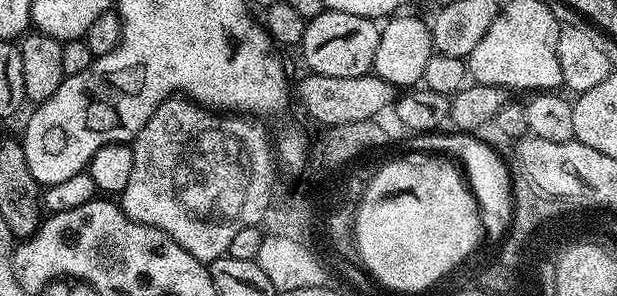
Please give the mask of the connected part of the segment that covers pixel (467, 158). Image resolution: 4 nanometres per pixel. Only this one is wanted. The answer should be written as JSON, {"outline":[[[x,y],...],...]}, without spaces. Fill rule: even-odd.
{"outline":[[[432,132],[430,134],[413,134],[408,143],[411,152],[435,153],[440,151],[458,157],[464,165],[464,177],[472,191],[472,196],[480,209],[481,230],[485,238],[495,243],[501,242],[506,236],[512,223],[514,199],[512,196],[512,176],[509,164],[491,149],[491,147],[478,139],[479,136],[467,132],[451,132],[452,135]]]}

